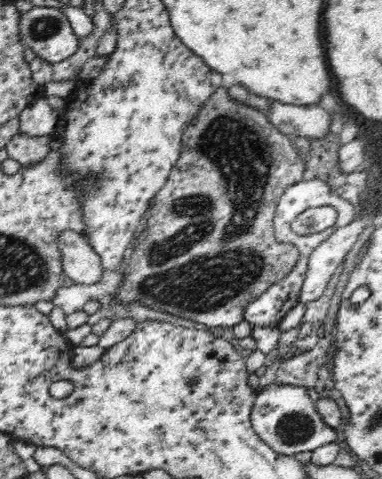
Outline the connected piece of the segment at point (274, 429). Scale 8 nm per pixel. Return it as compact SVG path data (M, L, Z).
M275 381L256 389L249 413L255 434L273 451L282 455L295 456L297 453L314 451L335 442L338 435L336 430L322 421L307 389L297 385Z

